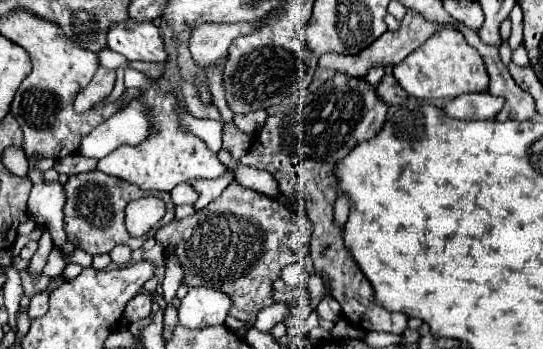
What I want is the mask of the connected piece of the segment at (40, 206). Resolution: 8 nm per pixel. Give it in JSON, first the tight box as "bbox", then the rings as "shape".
{"bbox":[28,168,74,254],"shape":[[[30,168],[28,178],[34,182],[34,188],[28,198],[28,210],[30,216],[38,224],[48,226],[54,245],[60,245],[66,254],[72,254],[74,246],[67,241],[63,229],[64,204],[66,204],[66,194],[64,186],[60,182],[44,182],[42,172],[38,168]]]}

